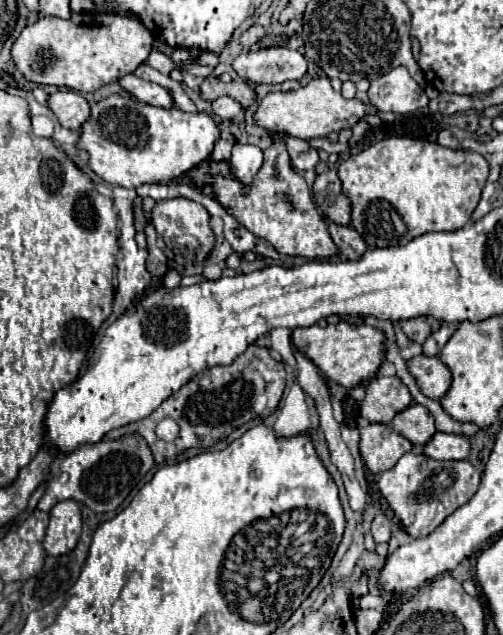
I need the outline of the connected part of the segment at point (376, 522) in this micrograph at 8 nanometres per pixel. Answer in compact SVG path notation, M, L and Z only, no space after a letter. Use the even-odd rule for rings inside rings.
M377 515L371 521L371 535L377 543L387 543L391 535L391 521L385 515Z

